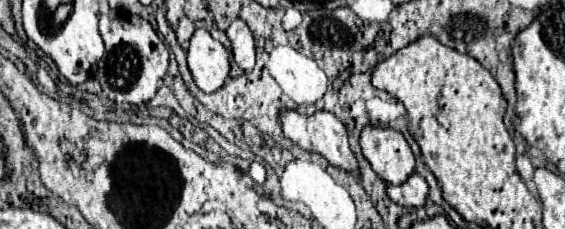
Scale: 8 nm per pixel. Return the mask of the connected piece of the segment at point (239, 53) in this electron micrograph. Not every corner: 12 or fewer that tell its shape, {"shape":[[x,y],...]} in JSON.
{"shape":[[247,22],[227,28],[233,58],[245,72],[255,66],[255,40]]}

